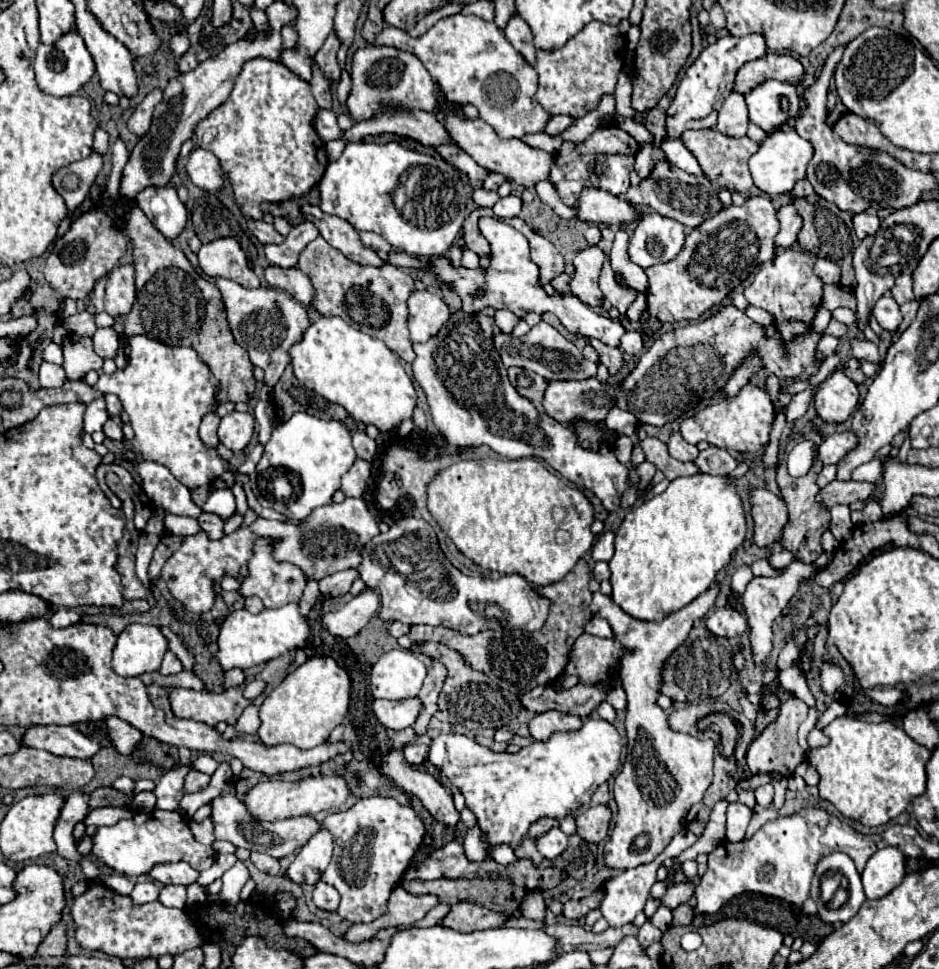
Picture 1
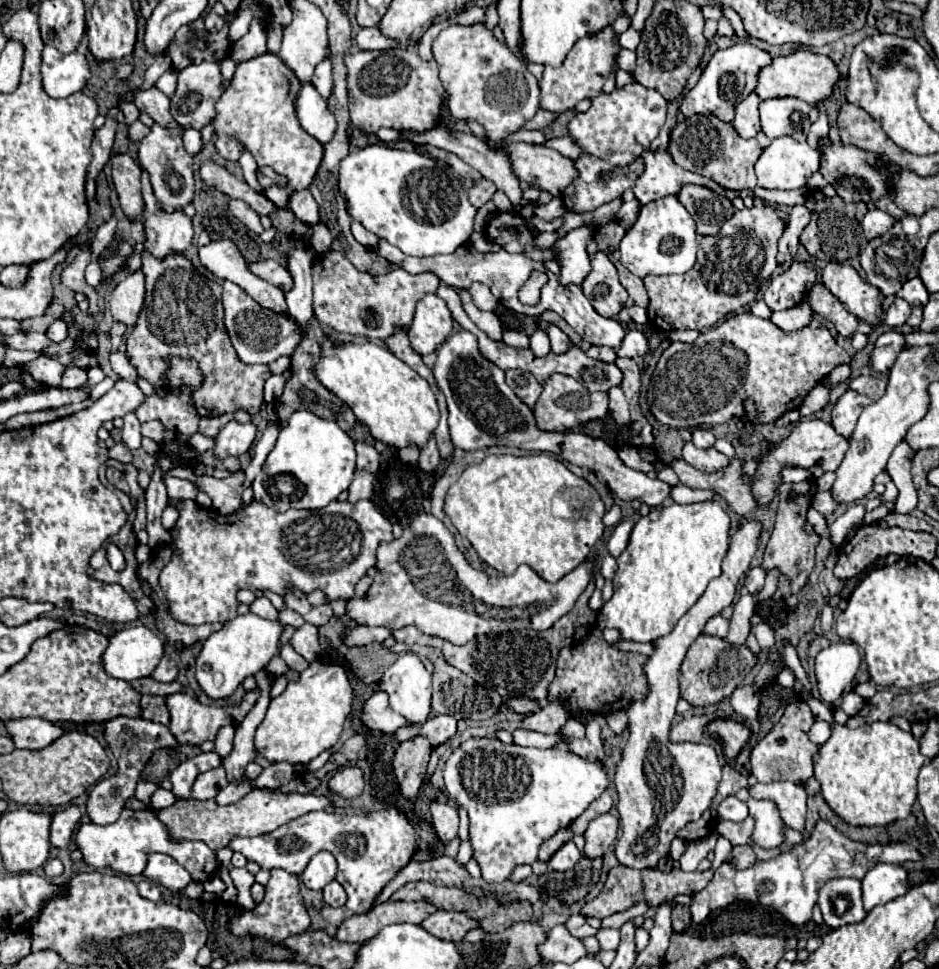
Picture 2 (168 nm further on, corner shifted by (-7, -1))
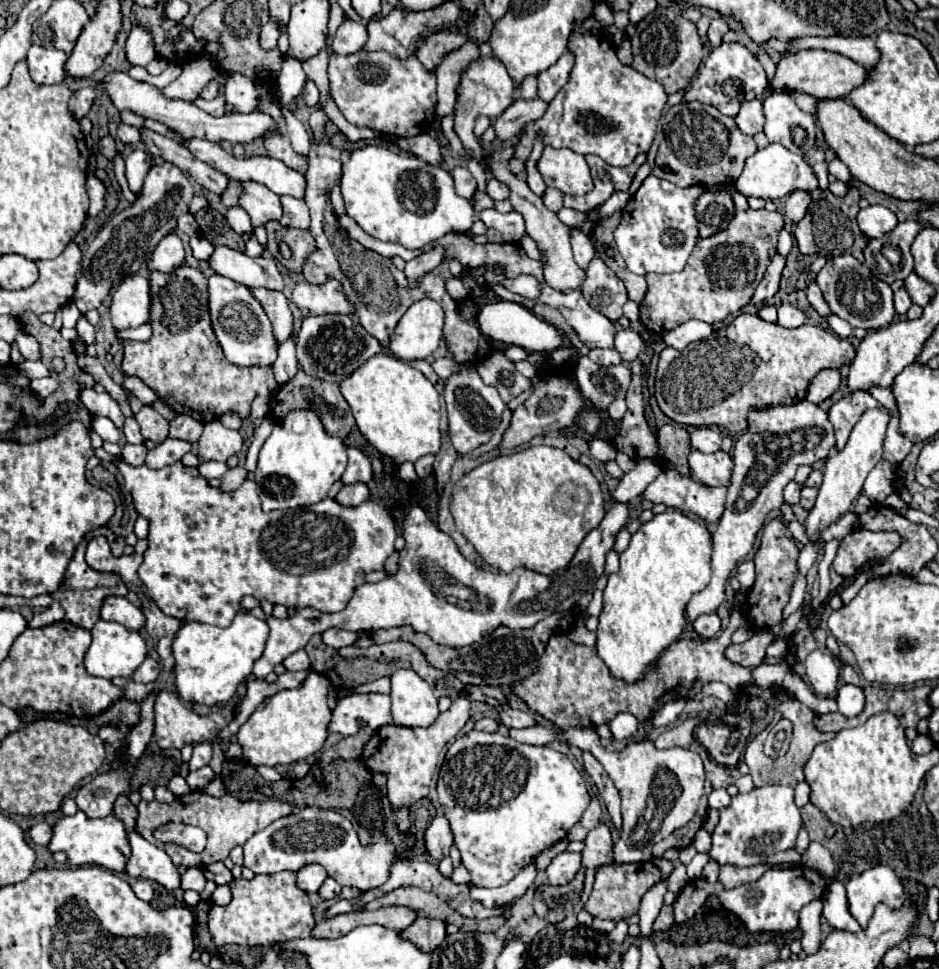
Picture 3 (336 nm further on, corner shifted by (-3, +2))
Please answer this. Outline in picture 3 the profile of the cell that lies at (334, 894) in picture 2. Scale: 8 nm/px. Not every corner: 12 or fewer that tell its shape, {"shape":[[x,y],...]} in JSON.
{"shape":[[328,877],[318,895],[334,899],[340,895],[340,885]]}

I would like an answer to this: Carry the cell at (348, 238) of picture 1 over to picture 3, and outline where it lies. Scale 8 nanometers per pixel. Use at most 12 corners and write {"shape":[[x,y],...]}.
{"shape":[[184,139],[194,157],[232,181],[256,181],[304,199],[306,179],[270,157],[240,157]]}

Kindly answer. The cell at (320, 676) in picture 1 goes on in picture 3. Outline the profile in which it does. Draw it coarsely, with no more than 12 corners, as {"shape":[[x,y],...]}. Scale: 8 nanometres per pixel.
{"shape":[[310,669],[236,735],[248,763],[288,767],[328,737],[332,685]]}

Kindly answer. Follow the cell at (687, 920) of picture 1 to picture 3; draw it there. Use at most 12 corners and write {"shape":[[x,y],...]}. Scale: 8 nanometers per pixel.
{"shape":[[664,905],[654,931],[668,931],[674,925],[674,907]]}

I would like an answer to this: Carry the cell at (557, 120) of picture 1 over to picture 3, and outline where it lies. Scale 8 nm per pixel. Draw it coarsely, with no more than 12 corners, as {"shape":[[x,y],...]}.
{"shape":[[516,99],[494,123],[512,141],[546,113],[542,99]]}

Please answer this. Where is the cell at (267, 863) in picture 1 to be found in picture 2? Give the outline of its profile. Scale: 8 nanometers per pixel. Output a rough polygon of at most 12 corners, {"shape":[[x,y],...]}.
{"shape":[[272,870],[262,902],[228,922],[234,936],[280,944],[306,932],[298,876]]}

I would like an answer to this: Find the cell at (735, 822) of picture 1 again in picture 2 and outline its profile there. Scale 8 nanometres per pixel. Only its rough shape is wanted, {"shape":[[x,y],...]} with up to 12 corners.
{"shape":[[728,796],[718,806],[720,820],[742,822],[748,806],[736,796]]}

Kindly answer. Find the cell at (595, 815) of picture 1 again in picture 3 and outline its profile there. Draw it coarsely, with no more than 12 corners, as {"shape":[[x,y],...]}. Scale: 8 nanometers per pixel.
{"shape":[[600,821],[584,839],[582,867],[614,863],[610,827]]}

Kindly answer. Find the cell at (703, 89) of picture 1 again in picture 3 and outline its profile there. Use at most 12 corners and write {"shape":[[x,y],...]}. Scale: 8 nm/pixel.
{"shape":[[722,43],[684,93],[736,117],[762,99],[766,71],[740,43]]}

